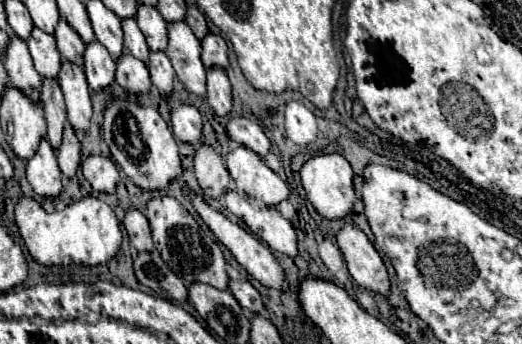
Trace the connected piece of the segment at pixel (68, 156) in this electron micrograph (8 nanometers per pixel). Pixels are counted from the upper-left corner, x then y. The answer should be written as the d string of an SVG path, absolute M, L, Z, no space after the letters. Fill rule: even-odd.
M66 125L64 139L58 149L58 165L60 165L62 175L68 179L76 175L78 165L80 165L80 143L78 143L78 137L70 125Z

